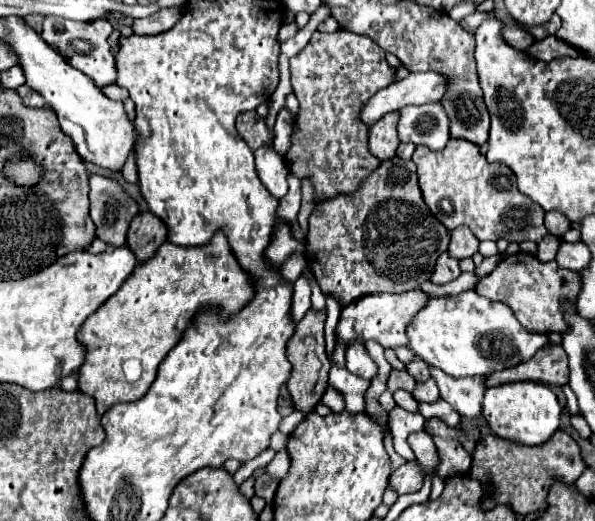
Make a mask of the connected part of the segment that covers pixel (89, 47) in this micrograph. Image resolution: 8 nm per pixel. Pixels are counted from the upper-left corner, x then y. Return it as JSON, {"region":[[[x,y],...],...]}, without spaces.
{"region":[[[45,16],[43,20],[43,32],[41,38],[55,50],[59,52],[73,68],[85,72],[99,88],[115,82],[117,78],[117,70],[115,70],[115,56],[111,54],[109,48],[109,34],[113,32],[113,26],[109,22],[75,22],[69,18],[61,18],[61,16]]]}

